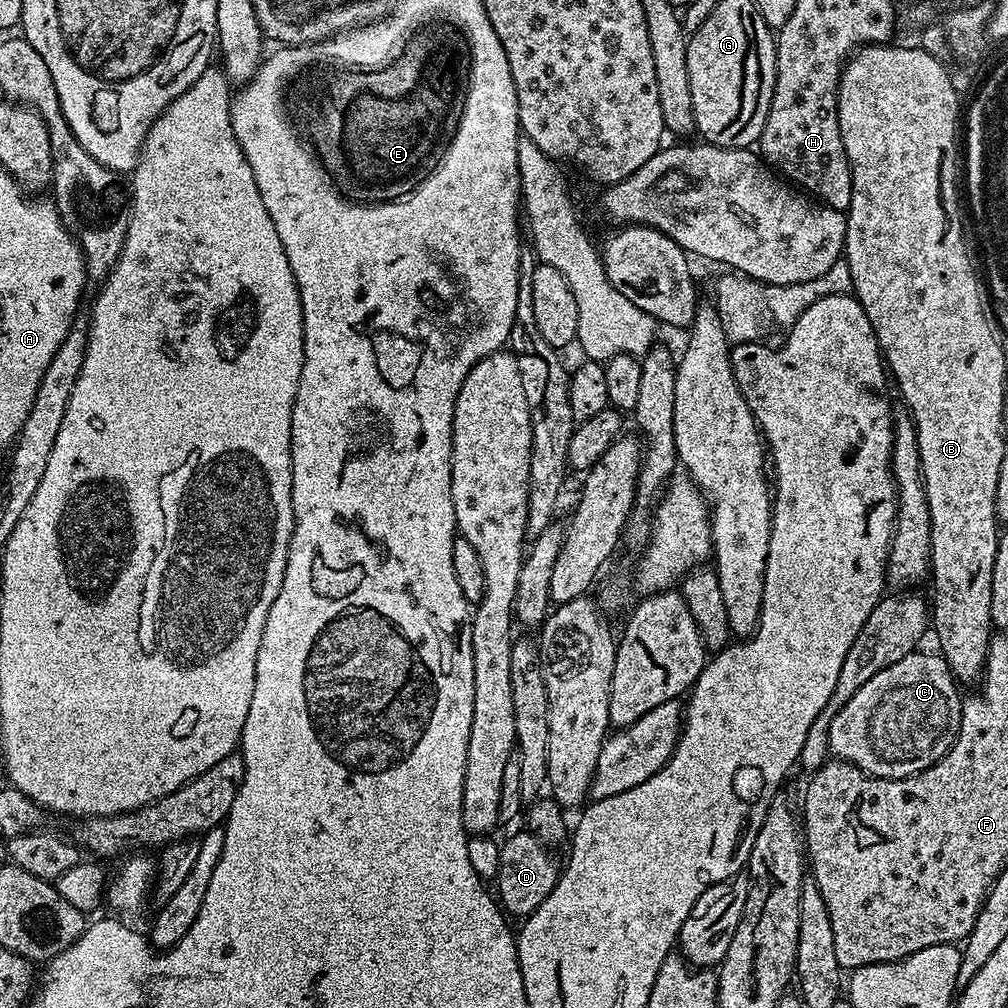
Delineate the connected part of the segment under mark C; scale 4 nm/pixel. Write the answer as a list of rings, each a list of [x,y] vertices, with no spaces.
[[[924,651],[906,654],[894,666],[878,670],[838,710],[830,722],[828,743],[828,751],[835,759],[855,764],[869,776],[903,780],[905,776],[925,772],[954,746],[960,725],[962,692],[944,657],[935,651]]]

